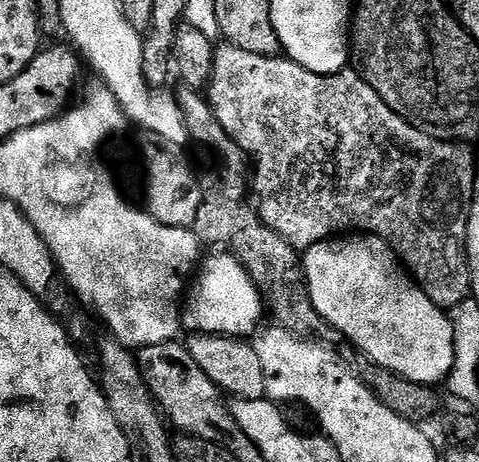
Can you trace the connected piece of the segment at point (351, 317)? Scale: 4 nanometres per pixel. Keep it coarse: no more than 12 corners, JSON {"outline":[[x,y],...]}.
{"outline":[[386,241],[303,253],[310,298],[372,359],[439,385],[449,313]]}

